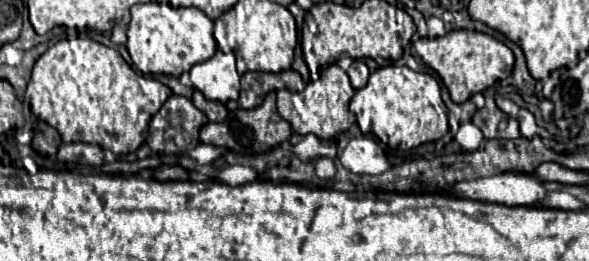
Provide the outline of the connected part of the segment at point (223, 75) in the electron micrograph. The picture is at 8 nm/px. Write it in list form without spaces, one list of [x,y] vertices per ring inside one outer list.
[[[217,51],[211,59],[191,67],[193,87],[213,101],[237,101],[239,97],[239,73],[235,69],[233,53]]]

